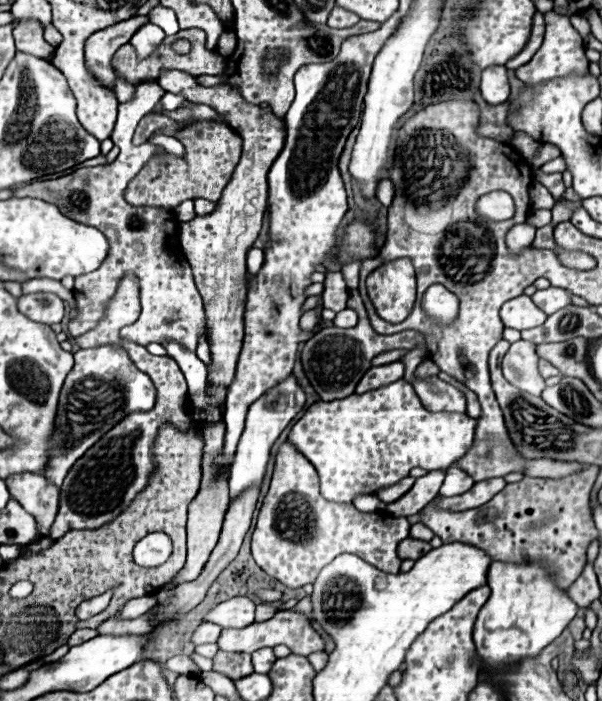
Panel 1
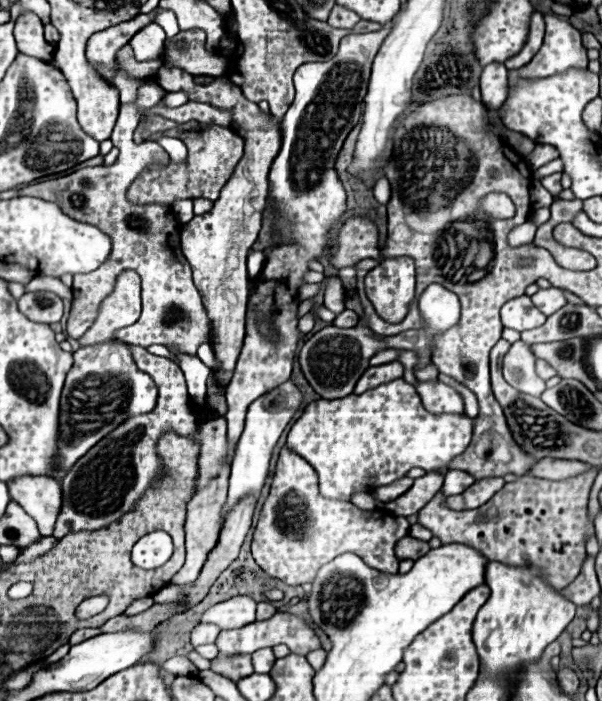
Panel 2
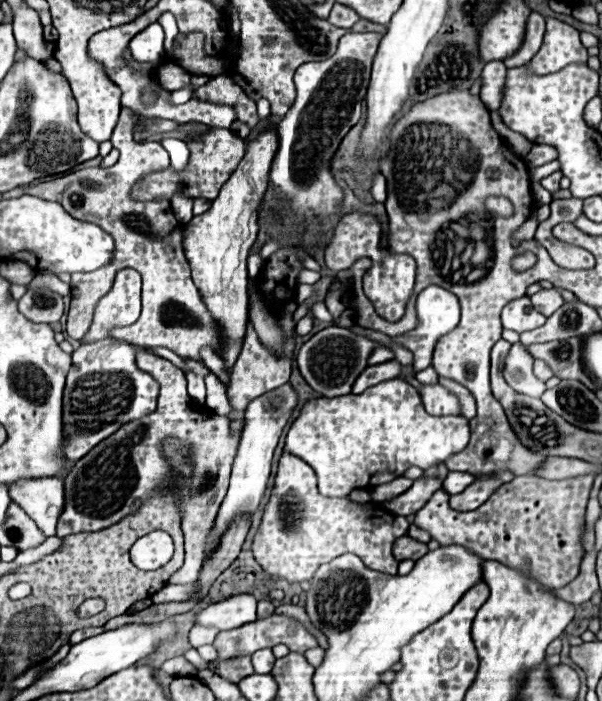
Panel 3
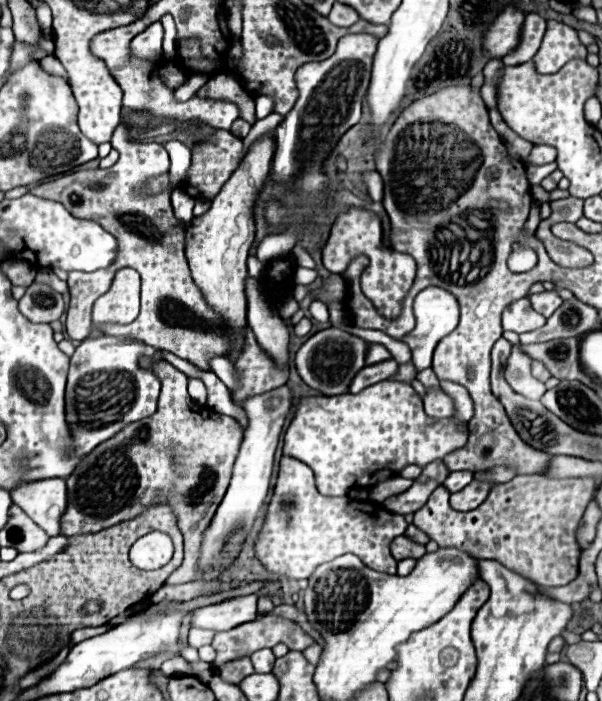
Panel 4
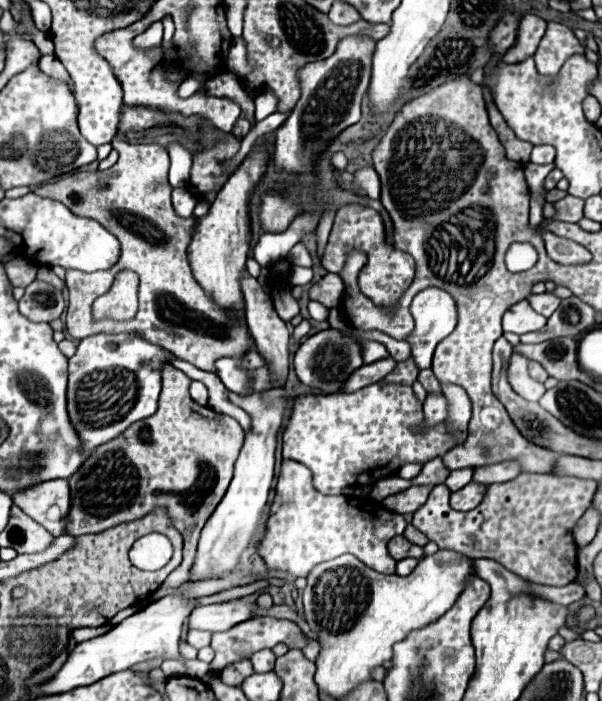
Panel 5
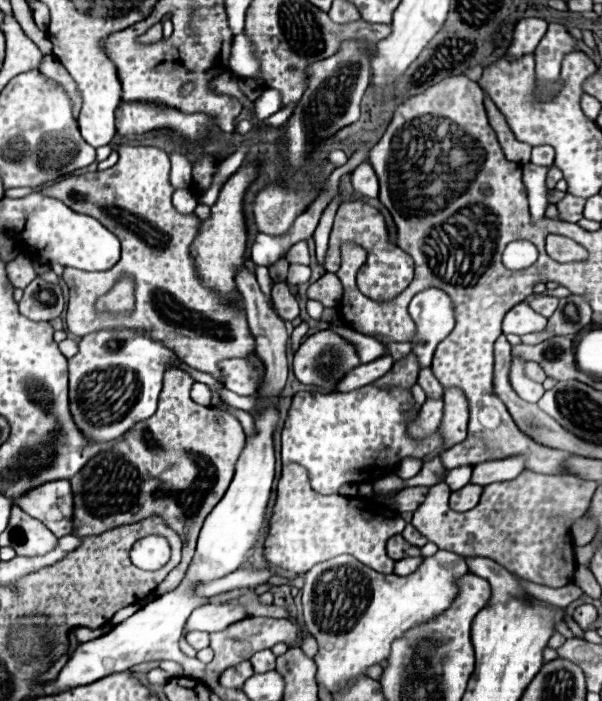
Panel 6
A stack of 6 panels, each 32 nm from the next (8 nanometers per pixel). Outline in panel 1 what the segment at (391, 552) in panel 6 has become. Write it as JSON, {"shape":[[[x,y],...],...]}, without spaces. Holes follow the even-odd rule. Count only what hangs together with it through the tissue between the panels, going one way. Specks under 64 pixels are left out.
{"shape":[[[404,538],[398,544],[398,556],[402,560],[418,560],[420,556],[424,556],[426,552],[430,552],[430,544],[428,542],[418,542],[414,538]]]}

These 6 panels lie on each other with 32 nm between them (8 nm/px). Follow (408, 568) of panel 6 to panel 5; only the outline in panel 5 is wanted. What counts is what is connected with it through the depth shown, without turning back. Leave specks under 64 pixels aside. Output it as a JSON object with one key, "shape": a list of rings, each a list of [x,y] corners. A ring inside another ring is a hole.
{"shape":[[[408,558],[408,560],[396,562],[396,574],[398,574],[398,576],[408,576],[408,574],[418,566],[418,562],[420,562],[420,560],[416,560],[416,558]]]}

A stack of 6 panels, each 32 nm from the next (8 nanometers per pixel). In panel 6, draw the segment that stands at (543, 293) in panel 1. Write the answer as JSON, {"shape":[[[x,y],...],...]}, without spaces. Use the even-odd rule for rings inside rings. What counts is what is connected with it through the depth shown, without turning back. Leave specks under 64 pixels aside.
{"shape":[[[538,296],[530,302],[530,308],[546,318],[550,318],[554,314],[556,306],[558,306],[558,298],[552,298],[552,296]]]}

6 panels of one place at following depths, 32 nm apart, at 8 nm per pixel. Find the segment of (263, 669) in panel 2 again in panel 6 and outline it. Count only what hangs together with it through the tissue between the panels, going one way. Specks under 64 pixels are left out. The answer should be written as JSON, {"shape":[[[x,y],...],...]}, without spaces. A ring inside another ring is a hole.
{"shape":[[[262,650],[258,654],[254,654],[250,658],[252,666],[254,666],[254,672],[256,674],[262,674],[262,672],[270,672],[274,670],[274,664],[276,664],[276,656],[272,654],[272,650]]]}

